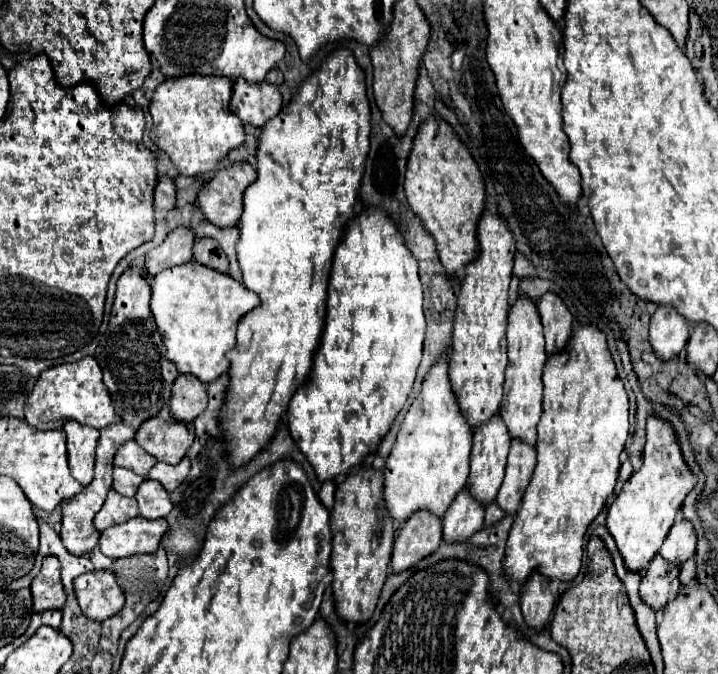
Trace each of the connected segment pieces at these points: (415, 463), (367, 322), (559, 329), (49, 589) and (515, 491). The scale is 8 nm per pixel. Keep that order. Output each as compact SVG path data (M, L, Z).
M441 360L425 376L425 384L405 414L401 432L385 462L385 508L397 524L395 528L401 528L417 510L429 510L437 518L443 518L455 496L467 486L471 438L469 424L461 420L461 412L453 404L453 390L449 388L449 380L445 380L445 360Z
M361 212L347 224L333 258L327 294L327 320L311 376L307 384L293 394L287 412L289 434L313 466L319 482L341 480L353 466L359 466L377 450L413 390L425 336L423 290L417 260L409 256L393 224L389 224L385 216L377 216L377 212Z
M545 294L537 302L537 310L543 322L543 332L545 332L545 350L547 354L557 354L563 352L571 332L573 332L573 316L563 304L563 300L555 294Z
M47 556L41 572L31 582L33 610L61 610L65 606L65 590L61 584L61 564L55 556Z
M513 440L511 450L509 450L505 480L497 494L497 506L505 514L513 516L517 512L523 492L531 482L533 470L535 470L535 448L525 442Z

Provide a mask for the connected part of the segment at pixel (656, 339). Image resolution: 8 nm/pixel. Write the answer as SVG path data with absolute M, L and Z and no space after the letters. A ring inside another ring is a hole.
M657 306L657 312L651 316L649 342L659 360L667 362L681 354L689 338L689 322L681 320L677 312L669 306Z

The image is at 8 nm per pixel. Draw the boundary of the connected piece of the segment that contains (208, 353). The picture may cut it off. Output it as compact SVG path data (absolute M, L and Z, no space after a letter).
M195 260L173 266L163 270L153 278L153 296L151 296L151 310L157 322L157 328L161 330L163 344L167 348L167 358L177 364L177 370L181 374L195 374L203 384L213 382L217 376L225 374L229 370L229 358L227 352L235 348L235 332L239 318L253 310L259 304L259 296L245 288L243 282L231 278L225 272L207 268Z

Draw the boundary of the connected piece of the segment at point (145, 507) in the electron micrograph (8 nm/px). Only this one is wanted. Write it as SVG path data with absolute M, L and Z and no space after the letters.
M145 480L139 486L135 498L139 502L139 514L149 520L165 518L173 508L169 494L165 492L165 488L157 480Z

